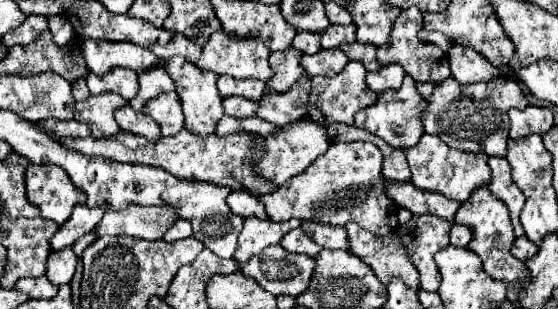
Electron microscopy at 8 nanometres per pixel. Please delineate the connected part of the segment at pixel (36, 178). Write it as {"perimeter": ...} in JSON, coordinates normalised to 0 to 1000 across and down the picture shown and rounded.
{"perimeter":[[[52,528],[45,553],[45,612],[52,657],[70,670],[70,696],[102,728],[113,728],[138,663],[152,663],[149,618],[120,579],[120,560],[109,540],[91,528]]]}

